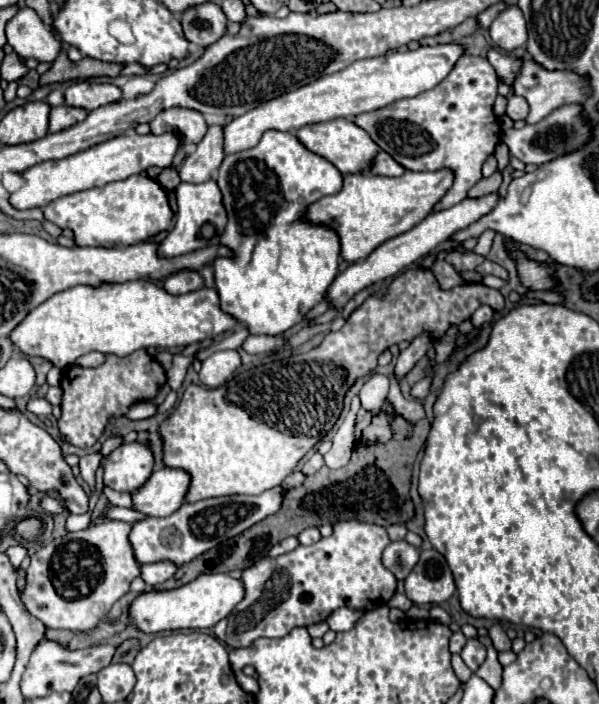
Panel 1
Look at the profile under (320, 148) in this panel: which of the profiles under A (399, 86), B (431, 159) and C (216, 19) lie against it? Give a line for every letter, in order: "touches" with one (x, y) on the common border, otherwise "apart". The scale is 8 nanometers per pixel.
A: touches (322, 121)
B: touches (367, 134)
C: apart

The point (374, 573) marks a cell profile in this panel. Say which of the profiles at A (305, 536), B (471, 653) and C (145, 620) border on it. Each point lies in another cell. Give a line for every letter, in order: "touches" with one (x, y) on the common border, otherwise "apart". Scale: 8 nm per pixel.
A: touches (310, 543)
B: apart
C: touches (236, 605)

